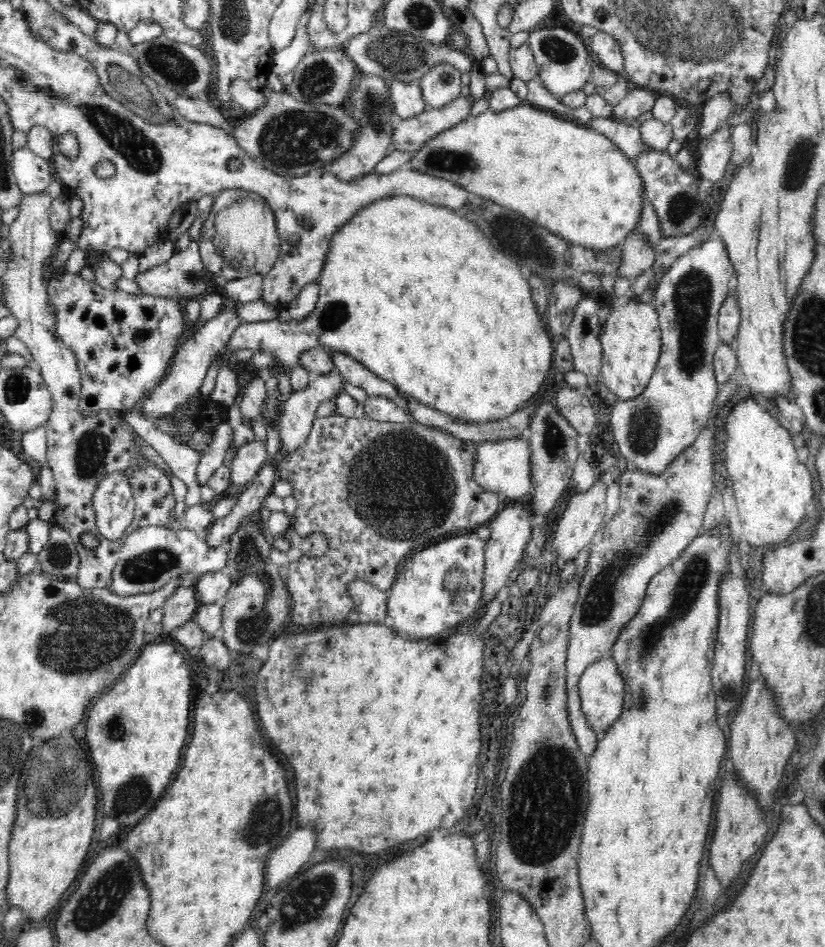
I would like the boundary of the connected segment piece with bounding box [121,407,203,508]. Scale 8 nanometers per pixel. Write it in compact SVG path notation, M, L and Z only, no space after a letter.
M138 407L121 412L121 414L136 430L136 434L159 453L173 475L186 483L189 489L183 500L185 506L189 508L200 504L199 481L196 478L196 469L203 457L200 452L195 448L184 447L184 444L176 443L172 437L156 429L154 420L144 417L138 411Z

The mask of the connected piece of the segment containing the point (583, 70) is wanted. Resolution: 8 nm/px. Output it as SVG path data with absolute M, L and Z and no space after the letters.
M535 28L529 33L528 43L539 68L538 78L547 91L560 102L570 92L584 91L585 85L592 81L592 72L597 61L588 49L588 43L582 44L582 39L582 36L580 40L576 34L562 28Z

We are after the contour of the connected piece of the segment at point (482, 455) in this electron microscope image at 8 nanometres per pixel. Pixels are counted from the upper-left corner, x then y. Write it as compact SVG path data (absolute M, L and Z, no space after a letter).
M528 437L508 439L490 443L488 441L478 444L475 450L474 477L476 483L488 492L500 496L500 501L510 502L522 498L531 492L530 480L531 452Z

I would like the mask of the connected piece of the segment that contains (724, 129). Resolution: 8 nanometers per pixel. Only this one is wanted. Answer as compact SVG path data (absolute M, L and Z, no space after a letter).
M724 124L706 138L705 150L698 154L697 170L702 178L716 182L732 169L730 160L733 151L730 127Z

